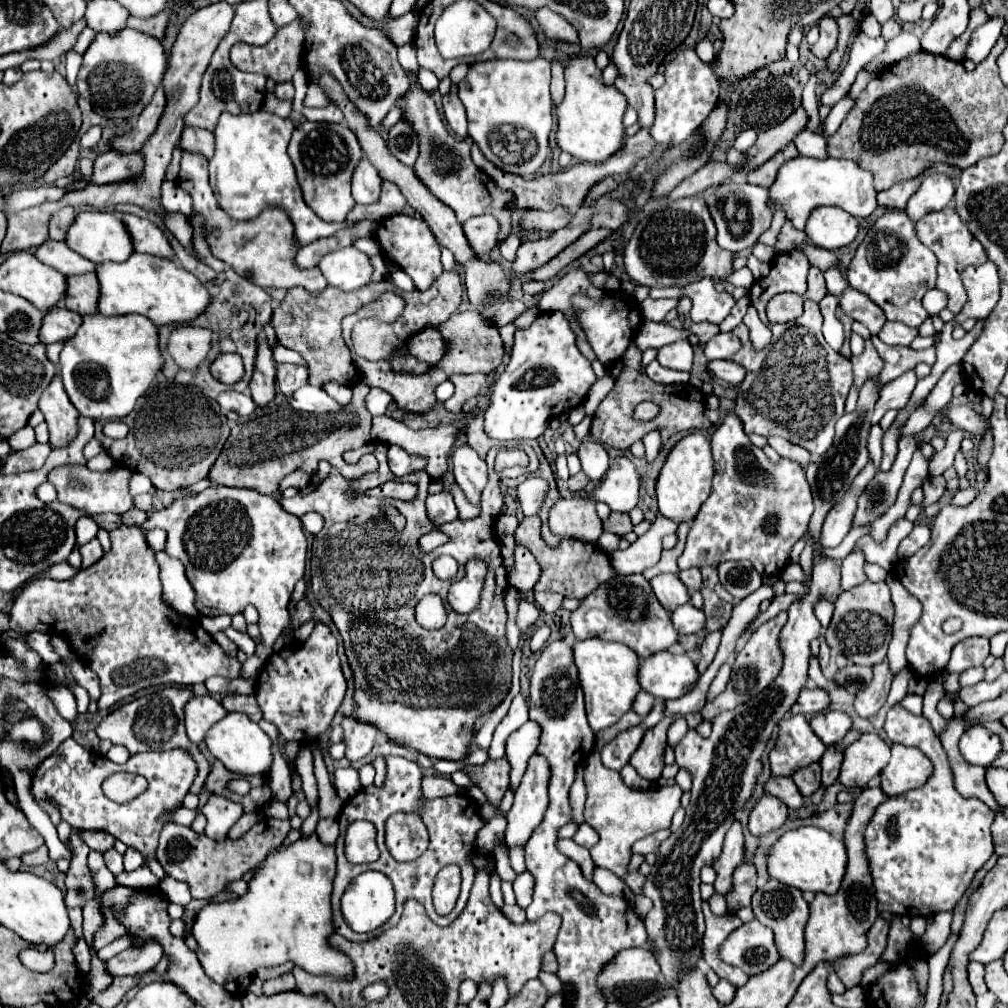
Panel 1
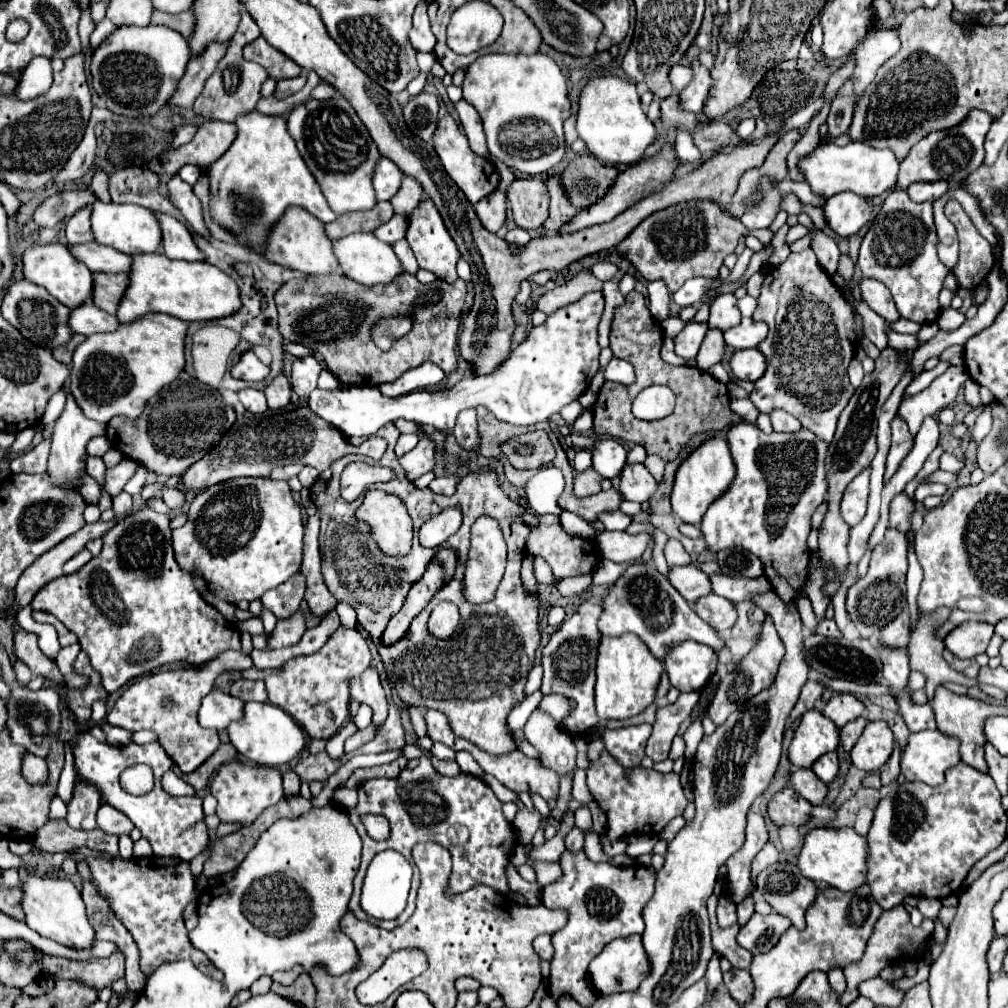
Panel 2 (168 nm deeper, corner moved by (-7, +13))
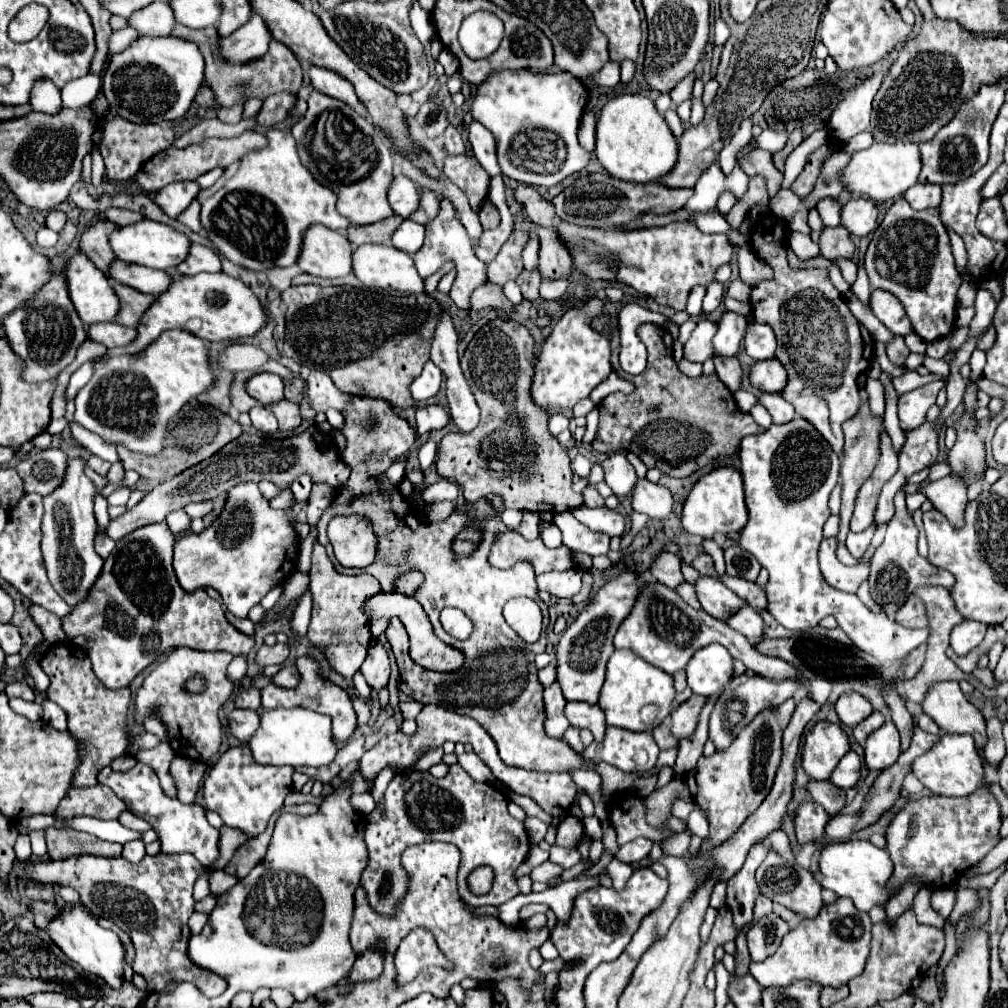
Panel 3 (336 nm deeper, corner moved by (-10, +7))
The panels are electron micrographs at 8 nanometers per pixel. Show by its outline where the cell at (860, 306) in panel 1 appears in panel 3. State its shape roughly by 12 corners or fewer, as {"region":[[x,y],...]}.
{"region":[[873,290],[871,310],[893,334],[913,332],[891,292]]}

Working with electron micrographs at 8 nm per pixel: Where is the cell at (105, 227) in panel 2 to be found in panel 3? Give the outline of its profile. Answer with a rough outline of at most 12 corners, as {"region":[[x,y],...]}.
{"region":[[143,218],[111,232],[119,260],[173,270],[191,240]]}

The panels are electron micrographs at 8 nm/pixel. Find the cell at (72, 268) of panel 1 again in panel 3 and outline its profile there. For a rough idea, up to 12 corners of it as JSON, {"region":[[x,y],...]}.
{"region":[[109,264],[109,276],[139,292],[159,296],[171,280],[167,272]]}

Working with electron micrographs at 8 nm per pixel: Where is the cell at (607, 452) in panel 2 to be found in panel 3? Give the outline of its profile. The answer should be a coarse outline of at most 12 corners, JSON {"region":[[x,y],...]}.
{"region":[[623,452],[609,454],[601,466],[615,496],[635,486],[637,474]]}

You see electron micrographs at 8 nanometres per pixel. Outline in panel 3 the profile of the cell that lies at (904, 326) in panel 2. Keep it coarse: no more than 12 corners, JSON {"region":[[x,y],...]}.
{"region":[[915,332],[905,336],[911,352],[925,352],[927,342]]}

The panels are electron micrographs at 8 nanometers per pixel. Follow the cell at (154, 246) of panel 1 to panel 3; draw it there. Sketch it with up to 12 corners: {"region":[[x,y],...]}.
{"region":[[191,244],[179,274],[221,272],[213,248]]}

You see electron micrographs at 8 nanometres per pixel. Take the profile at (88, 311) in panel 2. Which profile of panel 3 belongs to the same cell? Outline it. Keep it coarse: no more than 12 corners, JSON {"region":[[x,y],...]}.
{"region":[[115,322],[89,326],[87,336],[105,348],[125,346],[135,328]]}

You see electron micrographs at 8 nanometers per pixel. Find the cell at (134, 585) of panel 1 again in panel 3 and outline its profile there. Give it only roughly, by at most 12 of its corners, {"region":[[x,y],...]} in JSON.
{"region":[[175,536],[117,542],[63,618],[111,690],[179,646],[247,654],[203,588],[173,570]]}

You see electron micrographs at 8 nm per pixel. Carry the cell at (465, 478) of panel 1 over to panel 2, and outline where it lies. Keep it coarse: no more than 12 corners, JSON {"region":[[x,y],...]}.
{"region":[[462,410],[456,418],[458,444],[474,452],[478,446],[476,410]]}

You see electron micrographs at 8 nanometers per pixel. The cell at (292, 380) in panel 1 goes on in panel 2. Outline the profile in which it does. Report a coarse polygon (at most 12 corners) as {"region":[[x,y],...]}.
{"region":[[314,356],[292,364],[292,390],[306,400],[322,366]]}

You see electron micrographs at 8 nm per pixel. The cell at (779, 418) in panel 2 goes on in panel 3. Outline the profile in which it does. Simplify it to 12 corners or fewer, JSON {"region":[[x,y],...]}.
{"region":[[779,394],[759,400],[773,416],[773,424],[787,424],[795,410]]}

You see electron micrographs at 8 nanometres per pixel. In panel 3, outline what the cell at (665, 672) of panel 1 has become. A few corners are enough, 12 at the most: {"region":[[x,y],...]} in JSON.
{"region":[[719,644],[695,652],[685,672],[693,694],[723,690],[733,658]]}

